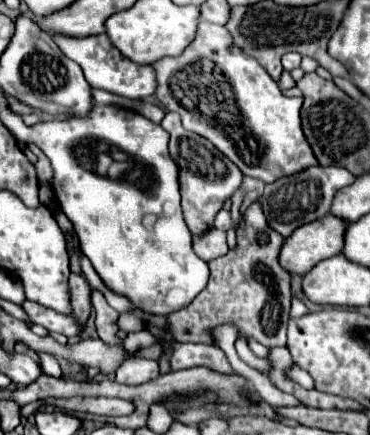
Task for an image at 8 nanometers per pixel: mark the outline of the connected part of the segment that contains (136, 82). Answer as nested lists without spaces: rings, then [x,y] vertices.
[[[105,34],[87,36],[87,38],[79,38],[79,40],[57,36],[55,42],[63,50],[65,56],[75,60],[83,68],[83,74],[85,74],[87,82],[91,84],[91,88],[107,90],[107,92],[123,96],[123,98],[141,98],[141,100],[155,92],[155,72],[153,72],[153,68],[151,66],[139,66],[139,64],[123,58],[119,54],[119,50],[115,50],[113,44],[107,40]]]

